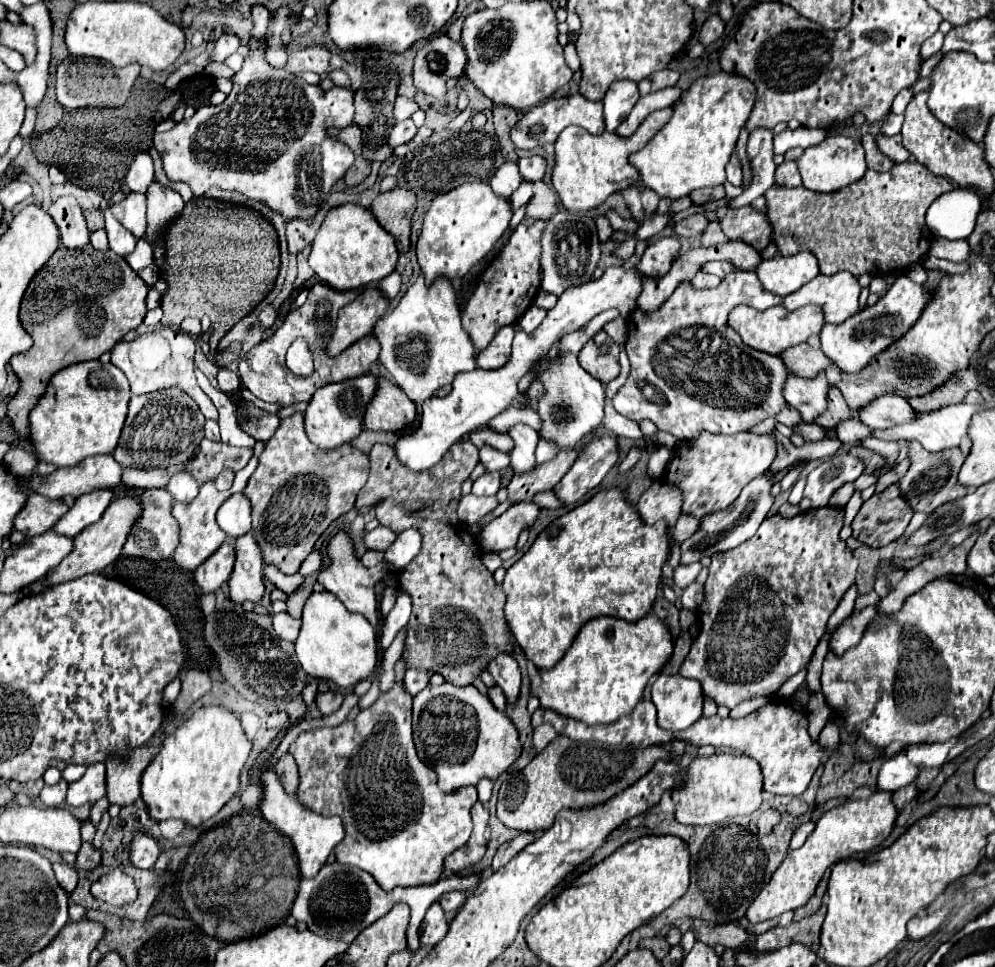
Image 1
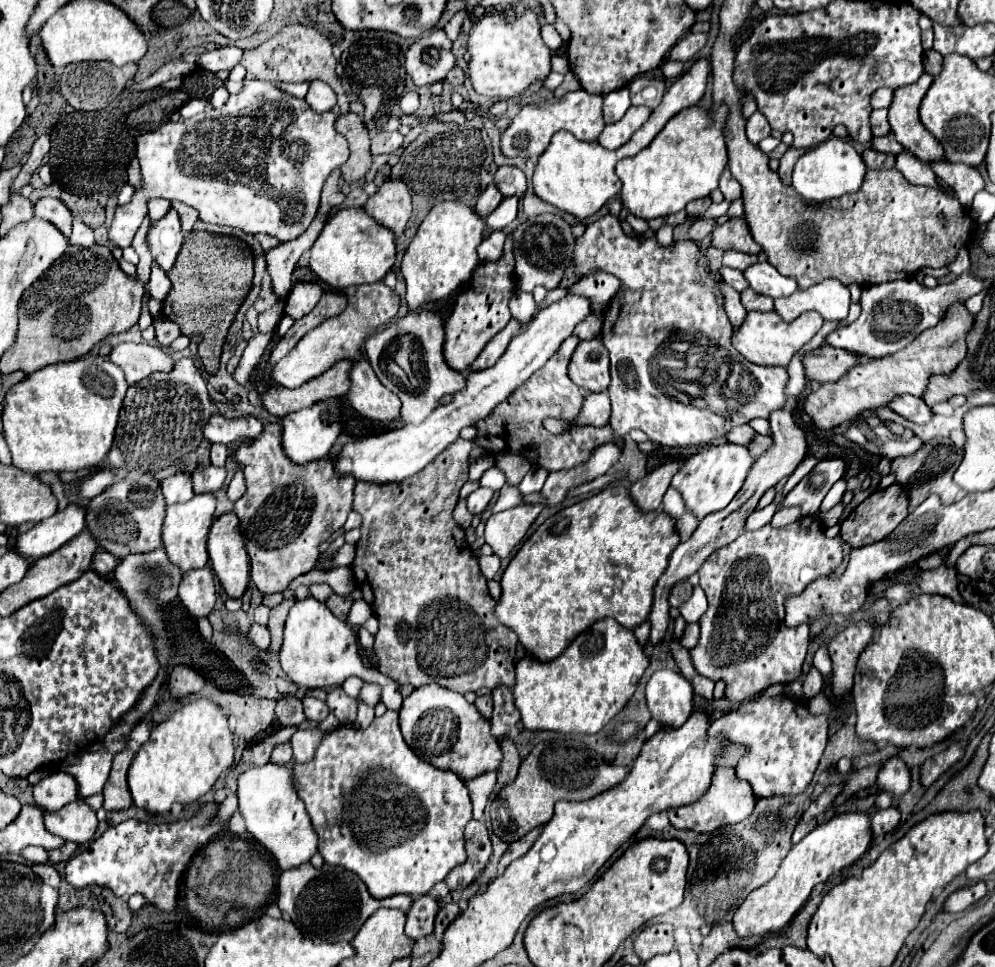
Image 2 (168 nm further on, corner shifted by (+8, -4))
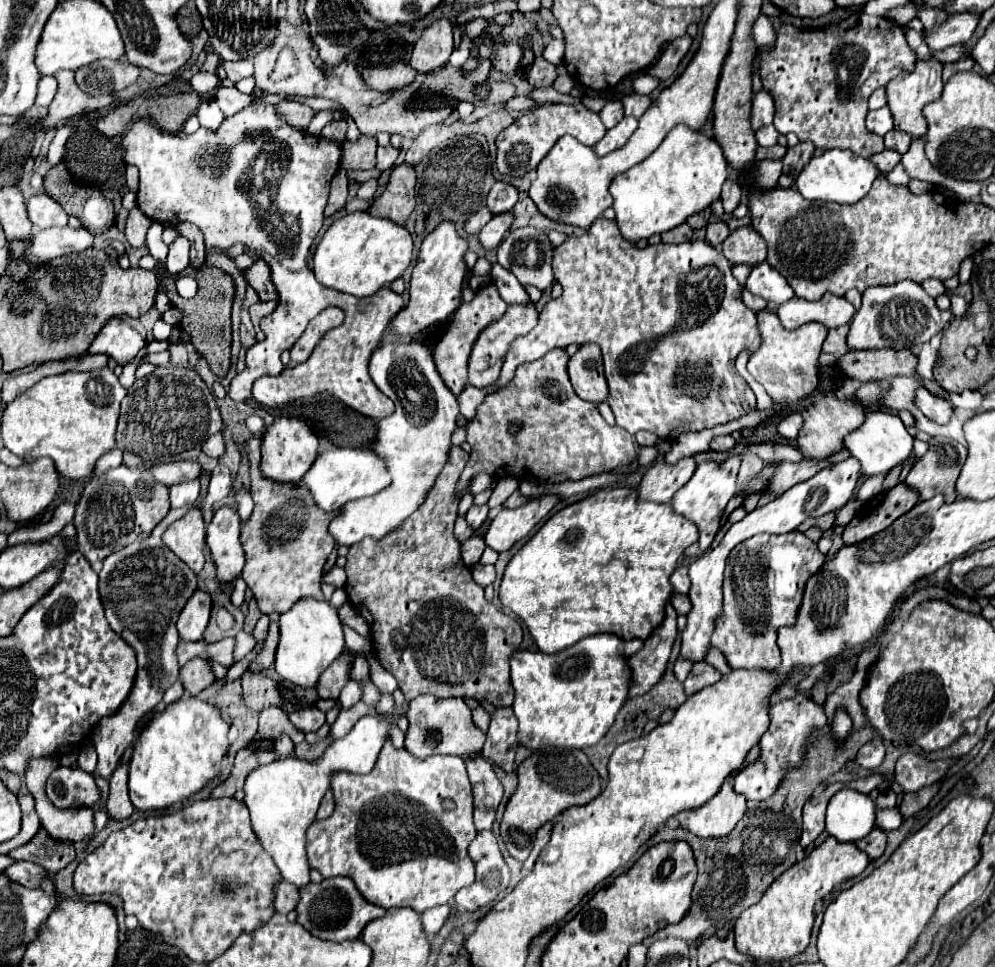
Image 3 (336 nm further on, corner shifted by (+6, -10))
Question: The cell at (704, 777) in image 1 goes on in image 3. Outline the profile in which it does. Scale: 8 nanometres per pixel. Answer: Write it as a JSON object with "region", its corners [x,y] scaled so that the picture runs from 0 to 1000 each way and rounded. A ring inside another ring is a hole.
{"region":[[[728,809],[722,821],[702,838],[689,838],[677,846],[683,854],[704,867],[726,867],[732,865],[738,854],[750,842],[750,825],[736,817],[734,809]]]}

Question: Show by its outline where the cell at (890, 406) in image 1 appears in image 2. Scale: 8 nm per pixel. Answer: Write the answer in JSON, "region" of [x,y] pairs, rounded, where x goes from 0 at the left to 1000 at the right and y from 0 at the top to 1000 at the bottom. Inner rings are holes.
{"region":[[[903,410],[896,414],[894,418],[898,422],[898,426],[903,426],[905,430],[921,436],[921,438],[931,438],[937,434],[937,422],[933,418],[929,418],[927,412],[921,410]]]}

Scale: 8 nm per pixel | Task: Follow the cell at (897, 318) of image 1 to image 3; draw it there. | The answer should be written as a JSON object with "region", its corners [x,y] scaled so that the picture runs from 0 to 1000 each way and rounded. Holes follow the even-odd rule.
{"region":[[[917,290],[903,292],[898,296],[880,296],[872,298],[866,304],[866,316],[858,325],[854,343],[852,343],[852,360],[854,362],[874,362],[874,360],[898,360],[911,362],[921,356],[933,354],[939,345],[947,343],[955,333],[957,323],[945,321],[929,298]]]}

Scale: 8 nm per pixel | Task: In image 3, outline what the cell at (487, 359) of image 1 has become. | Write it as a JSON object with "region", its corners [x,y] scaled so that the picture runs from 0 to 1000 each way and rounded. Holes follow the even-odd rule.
{"region":[[[537,314],[533,316],[511,316],[507,329],[503,329],[501,333],[496,333],[496,337],[490,337],[490,341],[484,341],[484,345],[480,347],[480,354],[476,356],[476,362],[472,366],[472,374],[470,374],[470,395],[478,401],[488,401],[492,397],[496,397],[503,389],[503,381],[509,372],[513,354],[519,352],[521,347],[531,345],[541,333],[541,323],[537,319]]]}

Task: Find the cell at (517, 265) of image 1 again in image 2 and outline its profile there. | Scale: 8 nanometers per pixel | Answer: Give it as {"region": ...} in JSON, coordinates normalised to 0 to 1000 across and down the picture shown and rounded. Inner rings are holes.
{"region":[[[511,242],[505,269],[480,273],[478,281],[474,283],[472,296],[460,306],[456,323],[452,325],[452,329],[446,335],[446,341],[448,341],[446,372],[452,376],[454,383],[466,385],[478,372],[478,368],[484,364],[488,354],[511,335],[511,331],[515,329],[513,319],[511,319],[511,310],[517,302],[517,296],[519,296],[519,290],[517,290],[515,246]]]}

